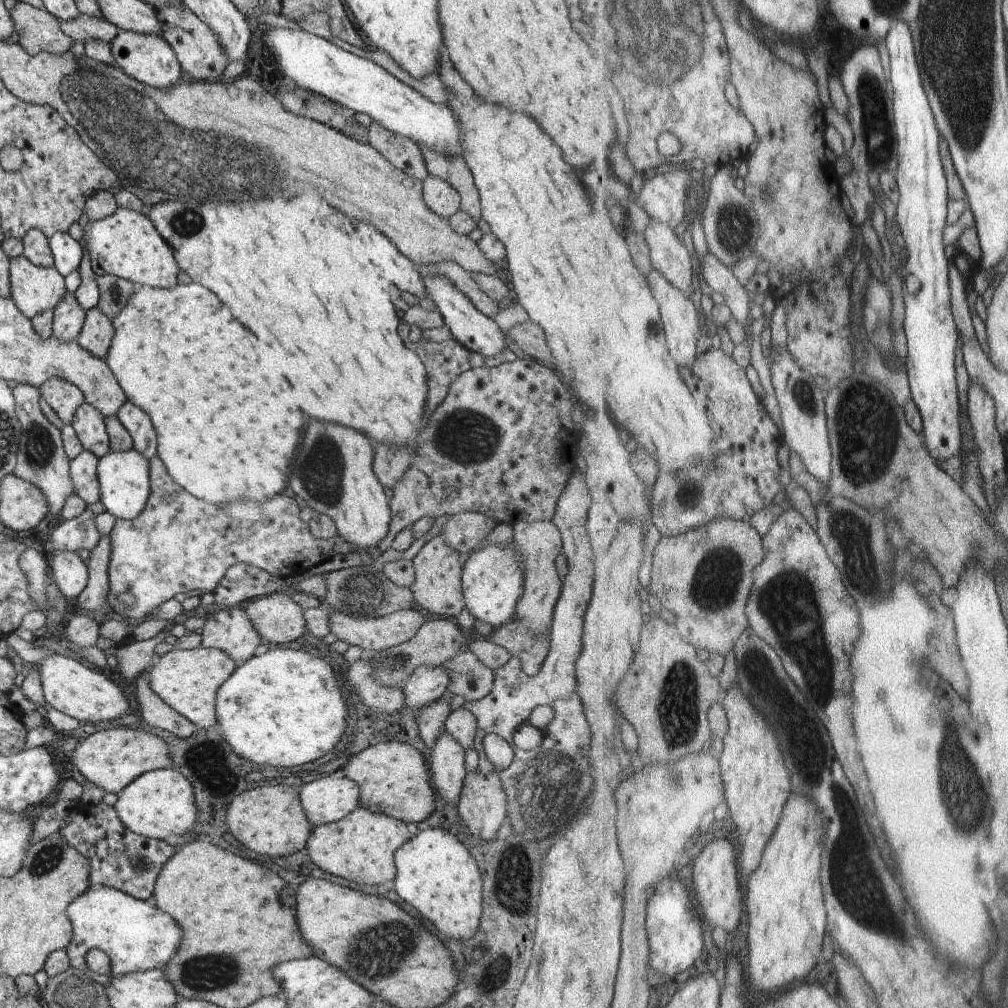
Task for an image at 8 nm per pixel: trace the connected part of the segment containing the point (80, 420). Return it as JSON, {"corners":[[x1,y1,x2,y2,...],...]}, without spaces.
{"corners":[[84,402,76,410,71,425,86,450,95,454,98,459,110,451,108,432,106,432,105,416,92,404]]}

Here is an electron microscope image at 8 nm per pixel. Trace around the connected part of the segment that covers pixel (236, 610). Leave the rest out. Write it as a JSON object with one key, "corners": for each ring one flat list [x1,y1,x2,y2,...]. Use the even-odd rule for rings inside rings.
{"corners":[[243,605,226,608,226,610,218,610,218,612,213,612,209,618,205,619,201,633,201,646,204,646,204,648,218,648,218,650,226,652,237,665,241,665,256,655,258,646,263,644,262,638,260,638,256,628,250,622,250,618]]}

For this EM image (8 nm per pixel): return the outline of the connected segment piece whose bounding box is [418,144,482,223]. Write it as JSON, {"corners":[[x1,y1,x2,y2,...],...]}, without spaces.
{"corners":[[418,144,418,148,424,156,424,166,429,174,446,180,450,186,458,190,461,198,460,209,466,214,470,214,478,223,482,219,480,196,478,196,472,172,470,172,463,156,458,156,458,154,456,156,442,156,440,152,426,148,422,144]]}

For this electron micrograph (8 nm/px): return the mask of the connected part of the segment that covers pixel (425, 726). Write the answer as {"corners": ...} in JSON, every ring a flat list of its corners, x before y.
{"corners":[[451,695,434,700,432,704,424,706,419,710,417,722,419,723,419,732,424,744,432,749,436,738,440,736,442,728,445,728,445,722,451,713,449,702]]}

